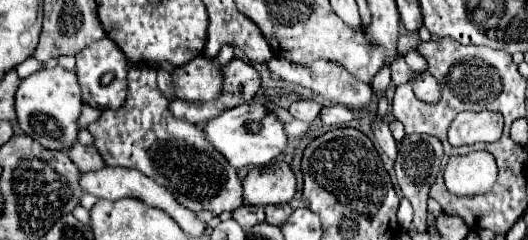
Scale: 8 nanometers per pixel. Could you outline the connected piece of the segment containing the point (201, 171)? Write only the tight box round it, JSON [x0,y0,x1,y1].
[87,66,243,216]

